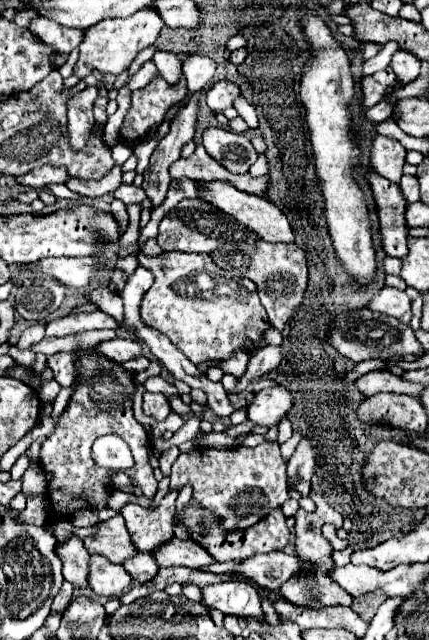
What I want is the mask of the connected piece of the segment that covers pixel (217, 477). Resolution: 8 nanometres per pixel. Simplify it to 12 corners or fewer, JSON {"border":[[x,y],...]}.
{"border":[[276,442],[192,448],[170,490],[218,516],[258,524],[288,496]]}

